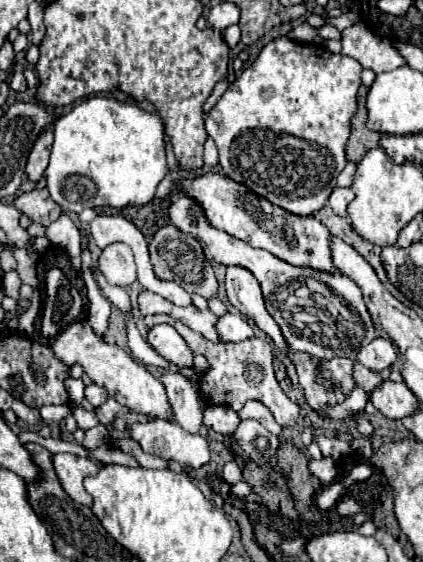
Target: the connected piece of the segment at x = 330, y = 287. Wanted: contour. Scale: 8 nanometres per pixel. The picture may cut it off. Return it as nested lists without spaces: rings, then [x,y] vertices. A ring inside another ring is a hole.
[[[181,196],[171,204],[169,220],[181,232],[187,232],[199,238],[199,242],[207,248],[207,252],[213,256],[215,262],[225,266],[243,264],[247,270],[253,272],[253,276],[261,284],[265,306],[273,316],[273,320],[277,322],[277,326],[281,328],[281,334],[287,340],[287,346],[291,352],[303,352],[317,360],[331,360],[331,358],[355,360],[359,348],[363,344],[369,344],[375,338],[371,316],[367,312],[367,306],[363,304],[363,296],[357,284],[351,278],[339,272],[329,274],[313,268],[299,268],[279,260],[267,250],[255,250],[247,242],[237,240],[227,232],[211,228],[199,204],[191,204],[187,196]],[[311,280],[319,282],[315,290],[313,286],[309,288]]]

